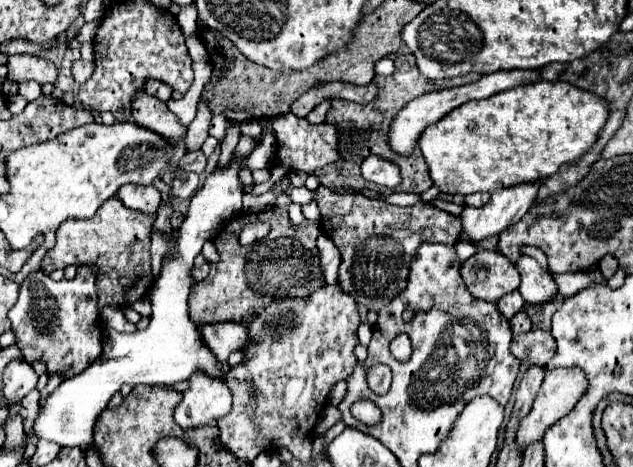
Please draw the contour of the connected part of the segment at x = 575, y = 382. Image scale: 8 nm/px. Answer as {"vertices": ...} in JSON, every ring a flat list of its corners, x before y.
{"vertices":[[546,369,546,375,544,375,544,381,542,381,542,387,540,387,540,393,534,401,534,407,532,411,522,419,520,423,520,429,518,429,518,445,520,447,526,447,530,445,532,441,538,441,544,437,544,431,556,423,560,417,568,415,574,405,576,405,576,399,580,399,588,389,588,379,584,375,582,369]]}

